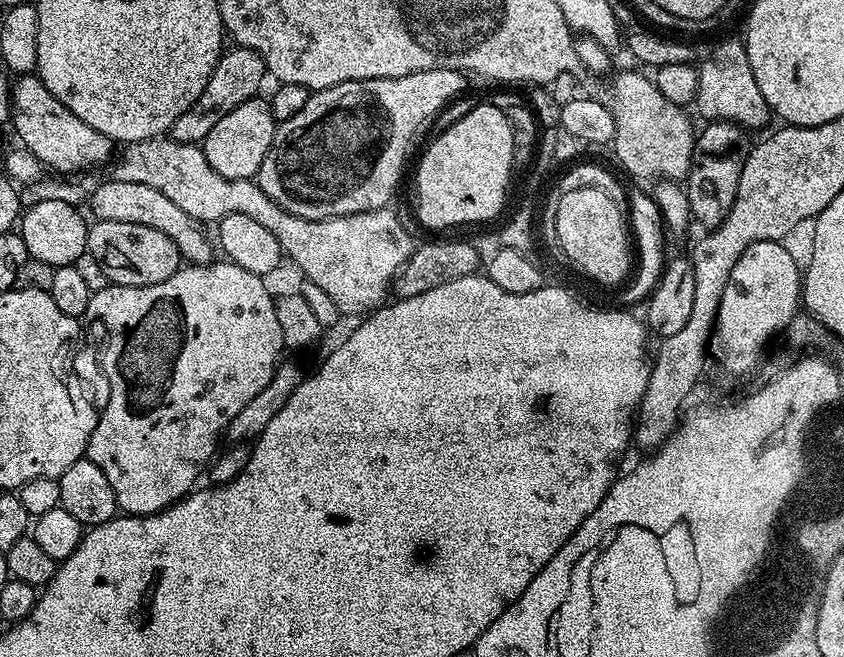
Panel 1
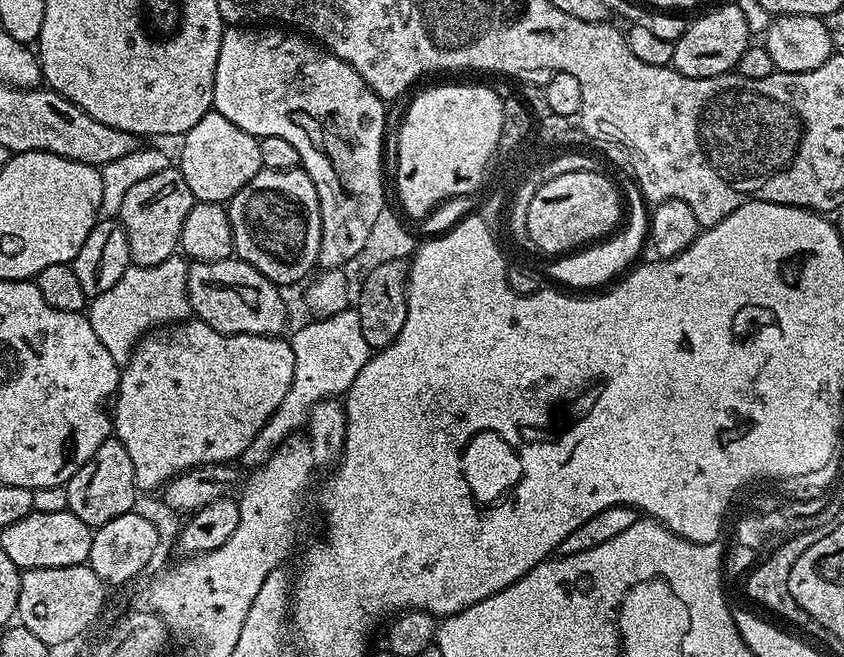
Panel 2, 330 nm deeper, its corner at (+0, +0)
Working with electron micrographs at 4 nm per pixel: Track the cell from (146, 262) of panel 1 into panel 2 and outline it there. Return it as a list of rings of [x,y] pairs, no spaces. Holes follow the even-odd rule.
[[[171,166],[137,182],[126,193],[118,219],[130,242],[132,264],[138,268],[158,268],[166,258],[177,255],[182,234],[182,222],[190,214],[194,197],[179,167]]]

